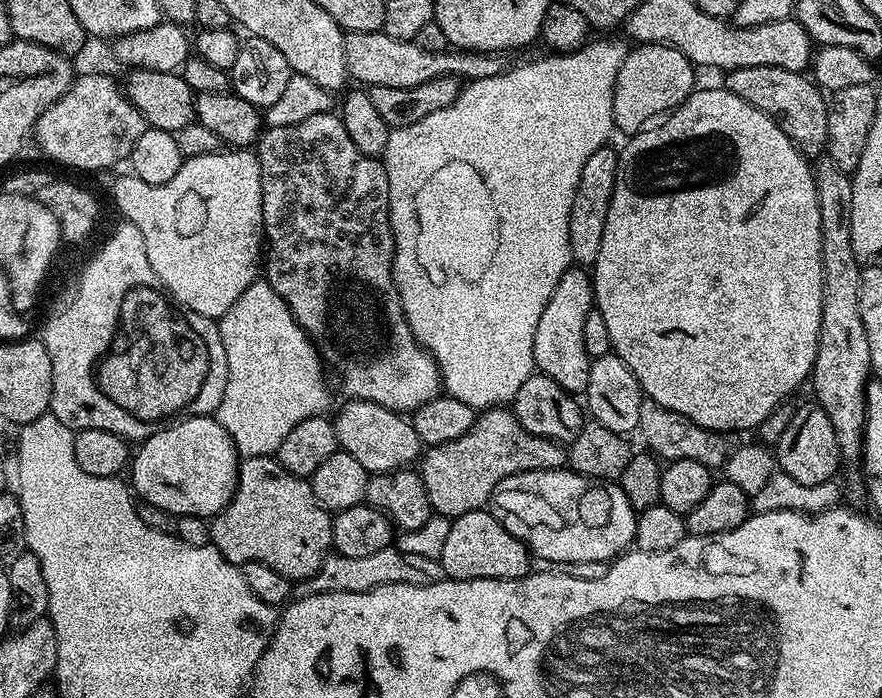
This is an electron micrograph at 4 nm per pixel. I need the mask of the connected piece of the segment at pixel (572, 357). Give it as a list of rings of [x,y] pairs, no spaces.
[[[570,267],[566,274],[562,274],[562,278],[558,278],[558,286],[554,286],[554,294],[550,294],[550,302],[546,302],[542,318],[538,318],[538,330],[534,330],[536,368],[543,375],[554,378],[558,386],[573,394],[588,391],[590,357],[586,354],[586,342],[582,342],[582,330],[586,323],[586,314],[593,310],[591,275],[583,267]]]

